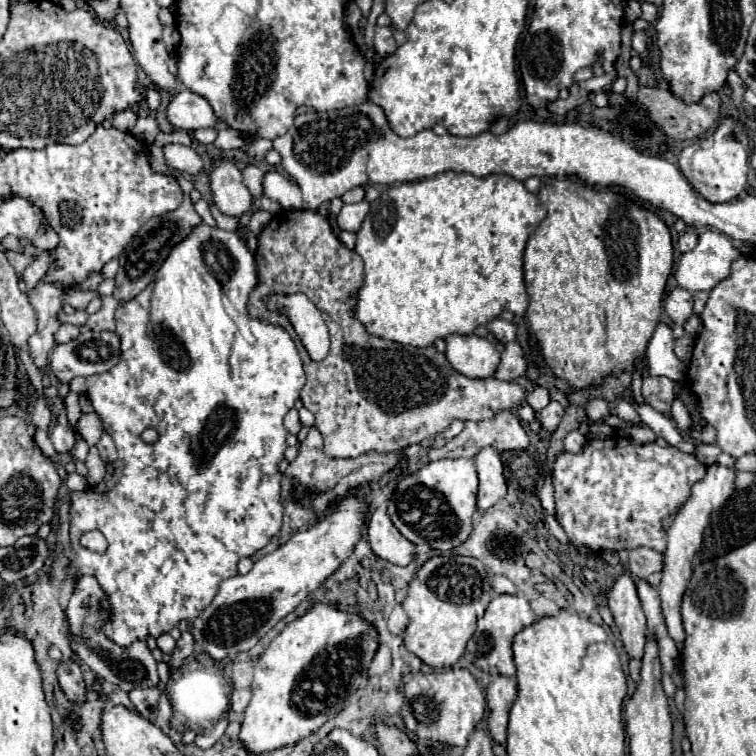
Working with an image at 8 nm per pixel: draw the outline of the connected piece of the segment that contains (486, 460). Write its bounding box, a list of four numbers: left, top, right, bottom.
[476,447,506,511]

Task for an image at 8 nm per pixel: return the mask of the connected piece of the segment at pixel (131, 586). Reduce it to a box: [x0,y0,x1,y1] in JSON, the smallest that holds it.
[70,225,306,647]

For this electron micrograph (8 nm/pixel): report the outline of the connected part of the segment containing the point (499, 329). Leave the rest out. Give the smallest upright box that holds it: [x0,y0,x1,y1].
[486,317,516,343]

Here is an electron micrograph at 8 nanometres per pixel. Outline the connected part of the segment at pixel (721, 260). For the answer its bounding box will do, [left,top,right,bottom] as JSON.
[674,231,740,291]

